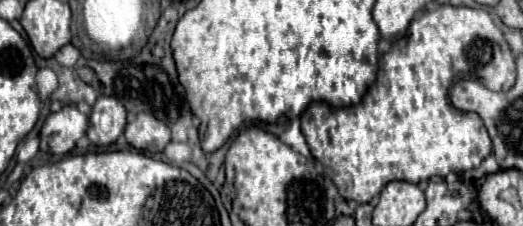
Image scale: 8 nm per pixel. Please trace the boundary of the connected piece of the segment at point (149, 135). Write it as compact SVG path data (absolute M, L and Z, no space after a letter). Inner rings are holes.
M144 112L138 114L136 120L126 126L124 136L126 136L128 144L132 144L136 150L148 152L148 154L164 152L166 144L172 138L170 128L164 122L160 122L152 114L144 114Z

